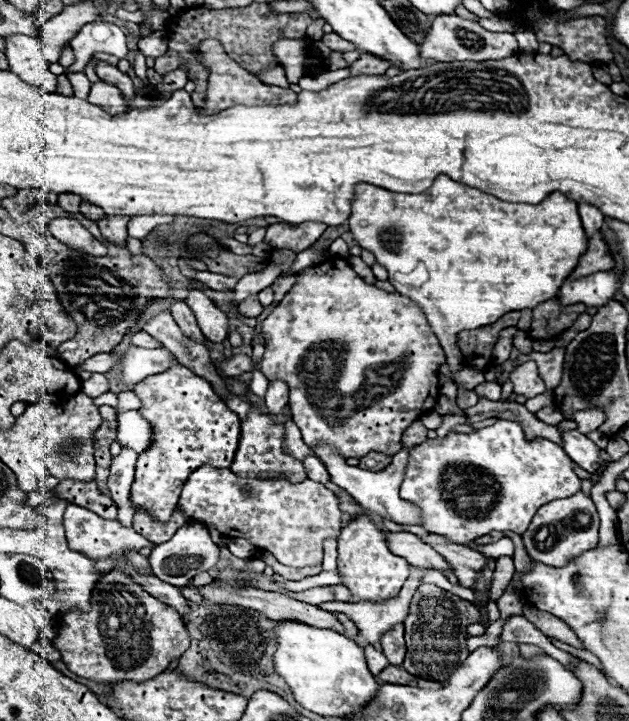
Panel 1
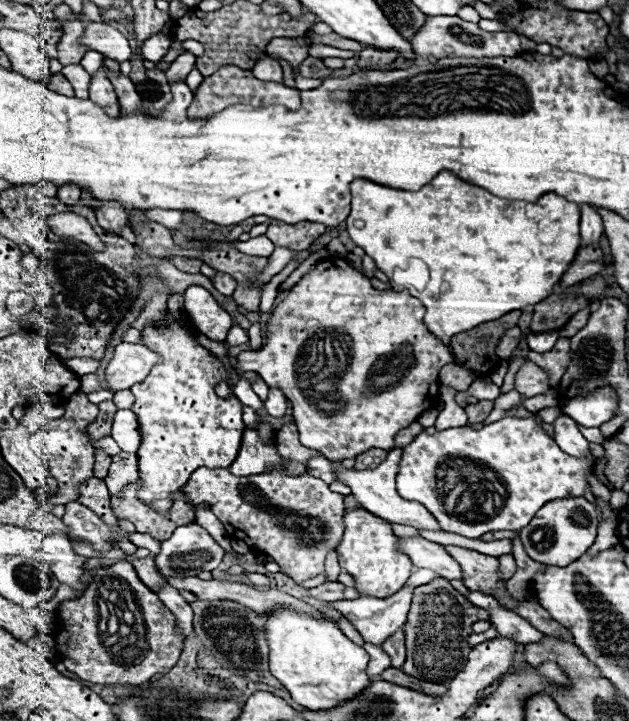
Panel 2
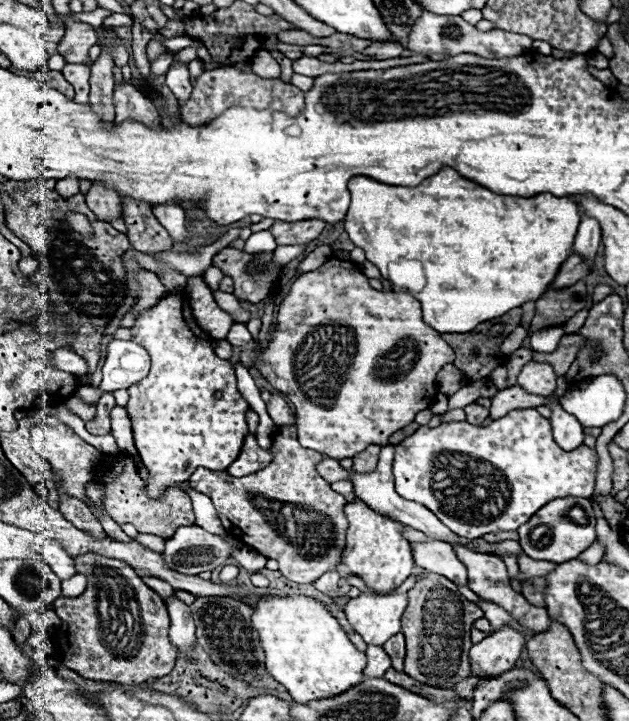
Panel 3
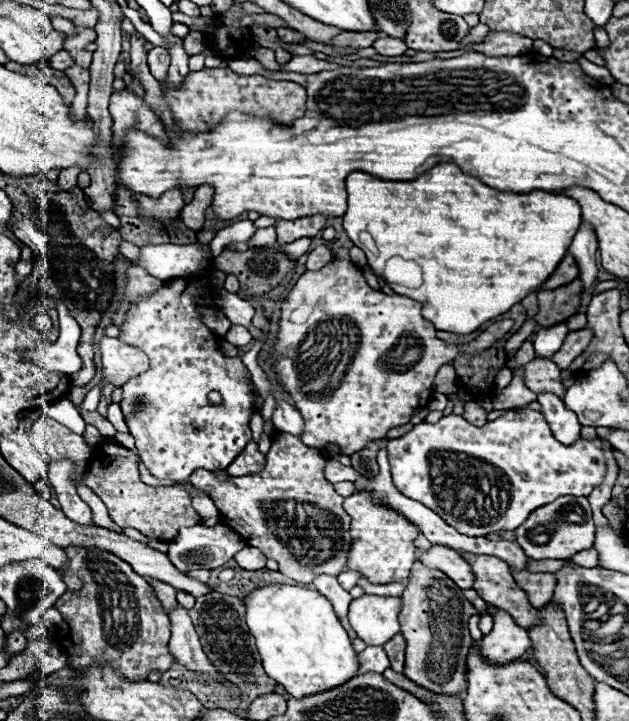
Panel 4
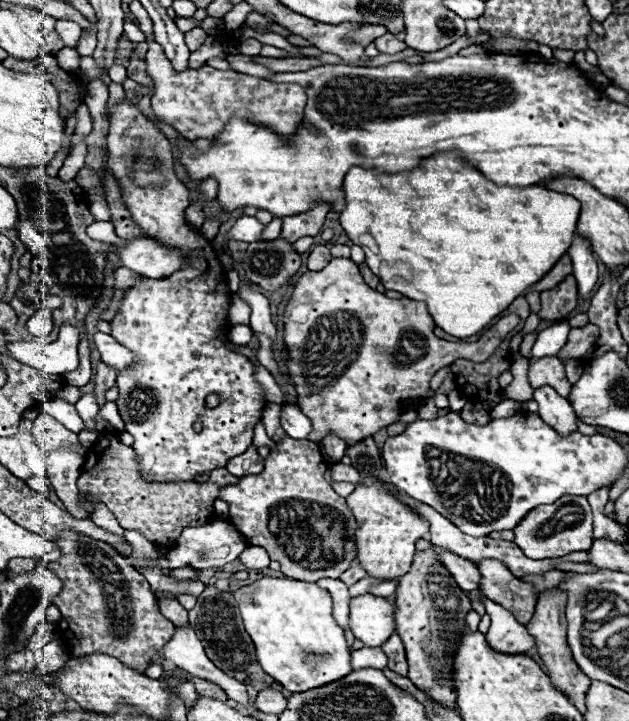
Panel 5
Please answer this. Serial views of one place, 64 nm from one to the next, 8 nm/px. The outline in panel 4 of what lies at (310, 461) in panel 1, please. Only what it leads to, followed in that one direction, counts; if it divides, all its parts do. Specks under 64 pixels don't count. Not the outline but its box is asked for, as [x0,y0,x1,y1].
[324,458,360,484]

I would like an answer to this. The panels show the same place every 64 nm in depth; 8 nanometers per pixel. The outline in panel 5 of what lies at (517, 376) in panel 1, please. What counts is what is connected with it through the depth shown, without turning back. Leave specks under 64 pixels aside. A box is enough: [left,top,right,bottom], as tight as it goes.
[528,358,570,396]

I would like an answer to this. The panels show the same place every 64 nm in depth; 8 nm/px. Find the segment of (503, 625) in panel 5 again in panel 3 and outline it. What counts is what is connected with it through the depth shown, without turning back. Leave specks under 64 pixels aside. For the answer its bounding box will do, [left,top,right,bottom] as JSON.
[454,628,524,702]

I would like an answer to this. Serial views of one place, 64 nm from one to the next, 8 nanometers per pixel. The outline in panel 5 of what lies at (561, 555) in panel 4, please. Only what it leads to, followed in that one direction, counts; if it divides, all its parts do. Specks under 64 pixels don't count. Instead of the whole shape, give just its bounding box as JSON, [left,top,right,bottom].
[514,496,592,558]

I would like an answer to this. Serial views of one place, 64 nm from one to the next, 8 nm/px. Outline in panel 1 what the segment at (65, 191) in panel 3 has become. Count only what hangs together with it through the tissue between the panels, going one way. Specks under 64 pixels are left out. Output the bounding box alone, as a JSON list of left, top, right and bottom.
[58,194,82,214]

